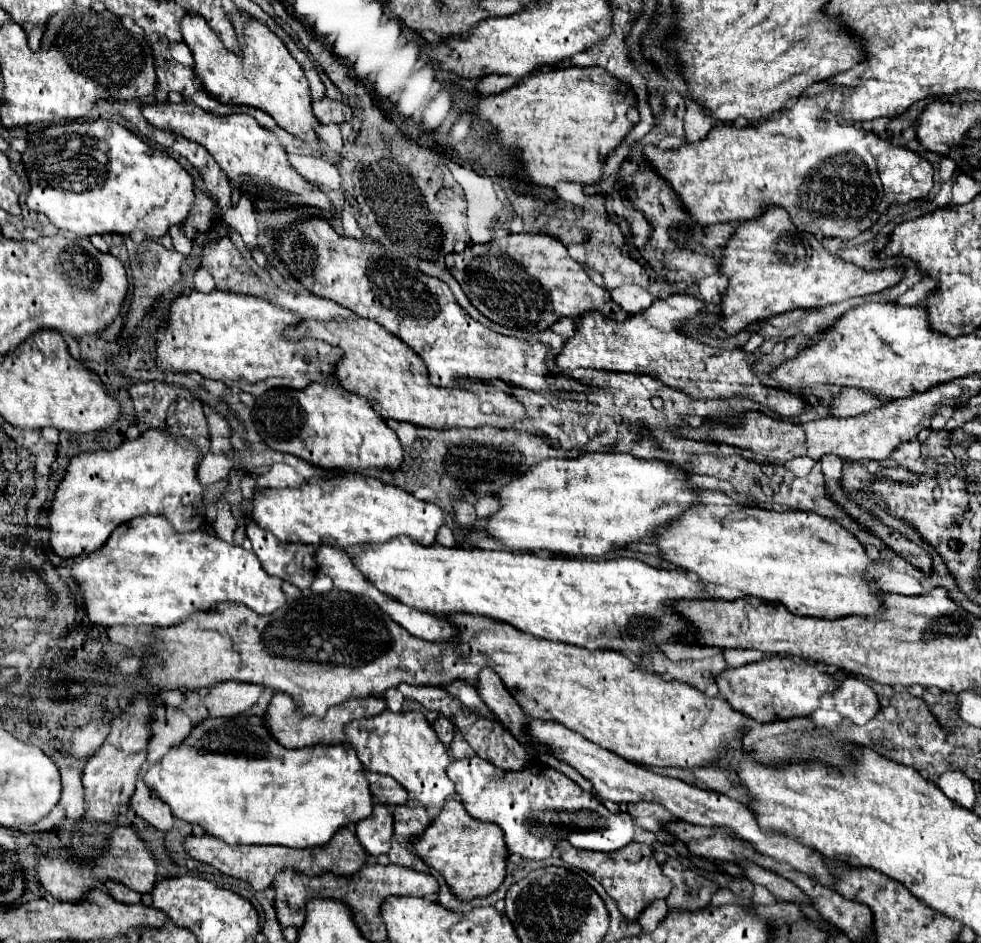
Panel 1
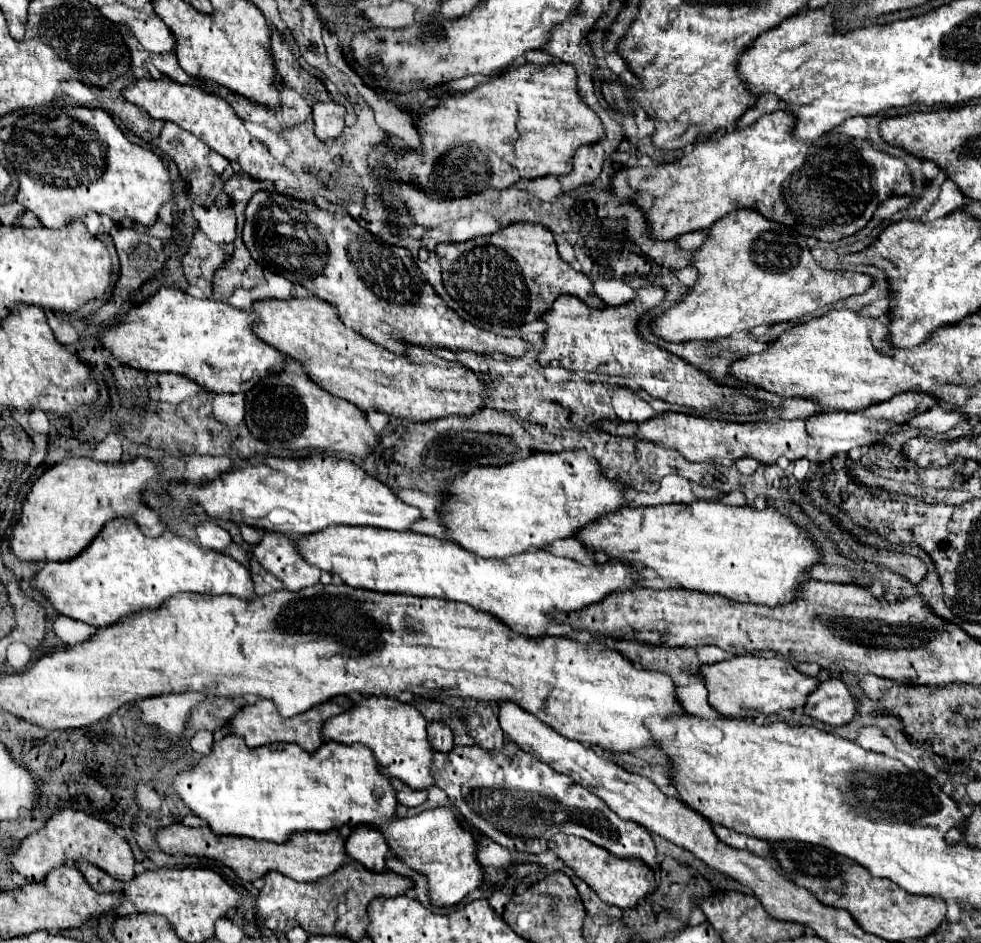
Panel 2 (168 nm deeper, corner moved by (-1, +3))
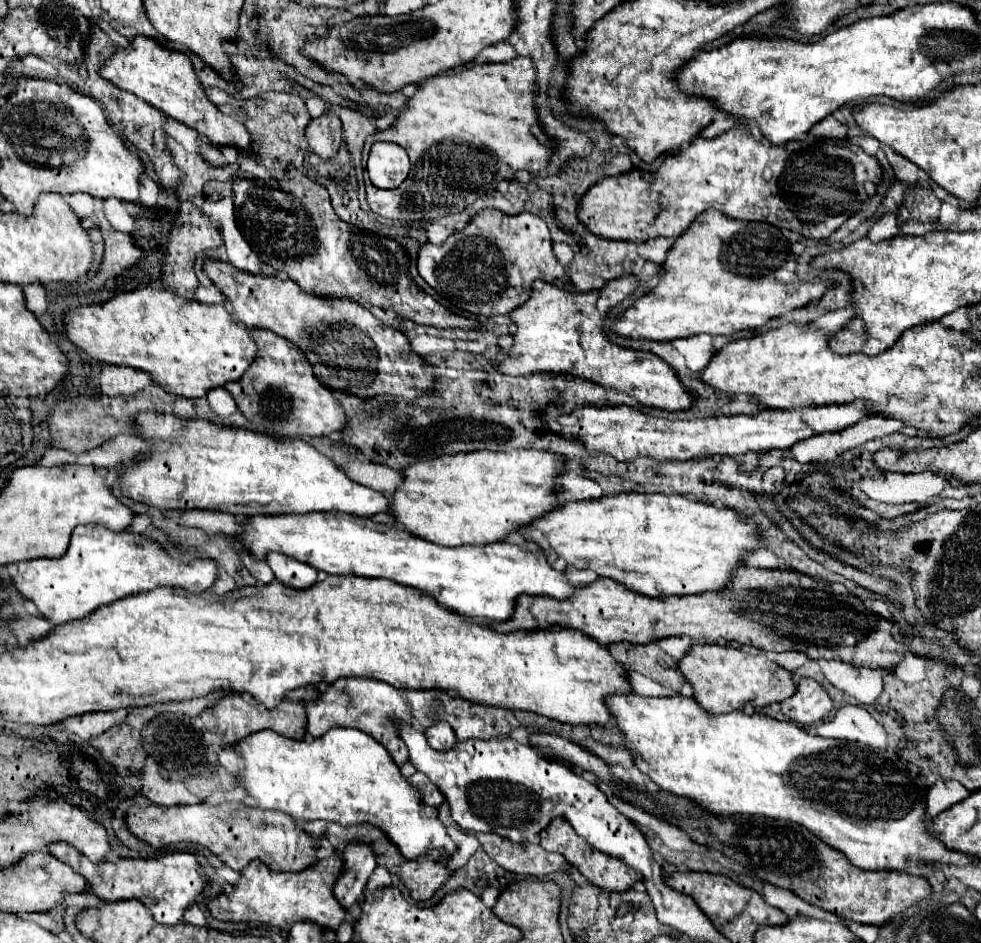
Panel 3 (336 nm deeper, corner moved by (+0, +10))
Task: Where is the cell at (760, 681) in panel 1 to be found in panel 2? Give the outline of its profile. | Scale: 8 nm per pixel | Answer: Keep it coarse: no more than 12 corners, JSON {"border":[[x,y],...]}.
{"border":[[780,657],[702,665],[724,717],[804,707],[818,687]]}

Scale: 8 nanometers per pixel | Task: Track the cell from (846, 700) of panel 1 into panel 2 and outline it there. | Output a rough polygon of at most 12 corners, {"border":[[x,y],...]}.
{"border":[[842,679],[810,693],[806,713],[832,727],[858,715],[858,701]]}

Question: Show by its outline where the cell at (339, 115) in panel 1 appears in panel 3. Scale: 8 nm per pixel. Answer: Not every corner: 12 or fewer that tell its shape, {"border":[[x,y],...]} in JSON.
{"border":[[323,112],[305,130],[311,150],[331,160],[343,142],[341,120]]}

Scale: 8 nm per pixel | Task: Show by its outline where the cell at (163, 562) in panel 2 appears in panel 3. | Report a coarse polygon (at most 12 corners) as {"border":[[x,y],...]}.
{"border":[[77,526],[13,586],[51,624],[119,598],[201,594],[213,560],[177,562],[139,534]]}

